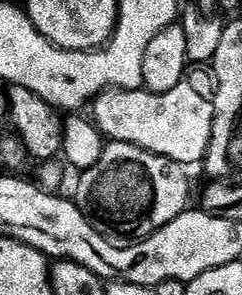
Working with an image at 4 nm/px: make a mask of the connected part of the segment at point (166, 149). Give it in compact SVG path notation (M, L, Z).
M184 79L172 91L152 93L145 88L109 88L92 101L92 120L103 138L127 141L141 149L167 157L183 167L191 167L205 158L214 126L215 86L209 80Z

